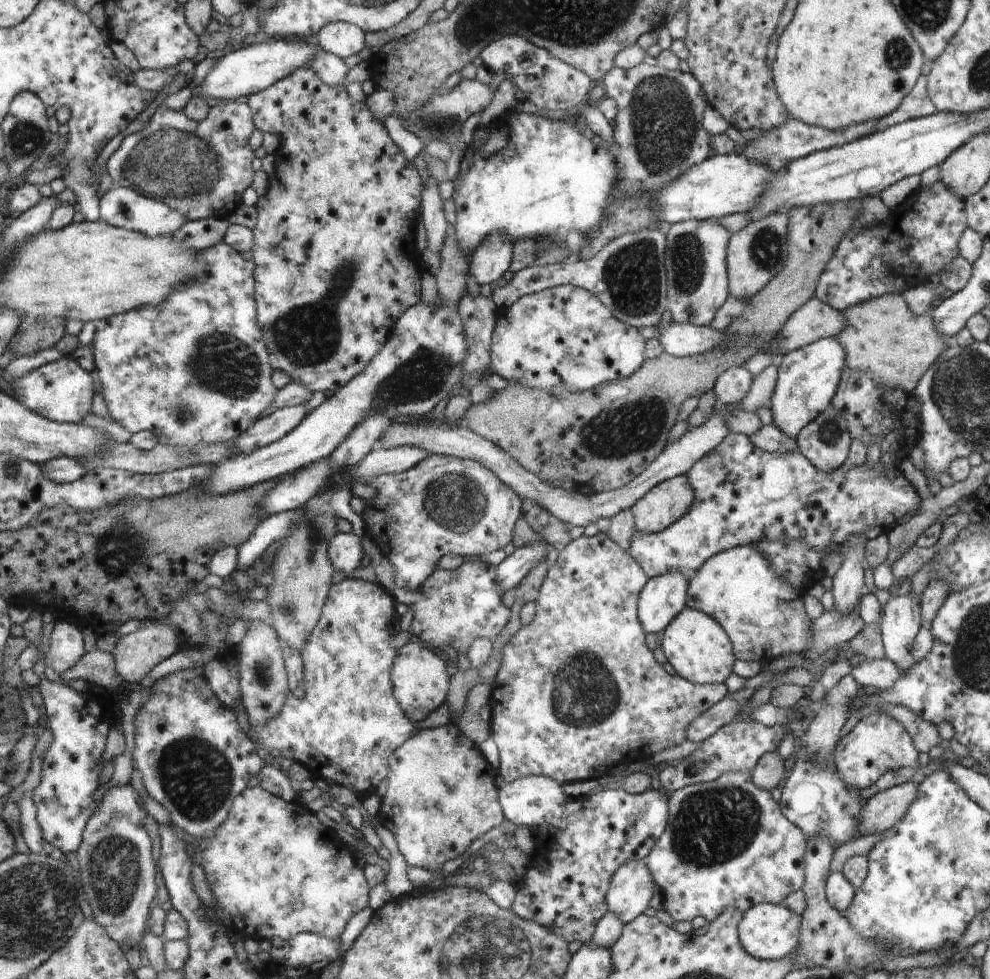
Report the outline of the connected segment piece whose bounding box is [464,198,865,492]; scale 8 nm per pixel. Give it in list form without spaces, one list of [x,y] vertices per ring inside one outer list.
[[[858,198],[852,202],[824,202],[818,206],[798,206],[789,210],[789,260],[785,269],[765,289],[749,299],[743,314],[734,318],[734,322],[726,328],[726,342],[722,342],[722,346],[718,346],[716,350],[686,358],[664,351],[658,358],[647,358],[641,369],[630,377],[606,382],[598,386],[598,390],[586,392],[534,390],[514,383],[504,390],[494,391],[488,402],[473,404],[465,415],[465,424],[475,434],[502,448],[516,464],[536,474],[542,481],[553,483],[560,478],[586,486],[596,483],[598,492],[620,489],[629,484],[638,474],[645,473],[657,461],[658,454],[665,450],[682,402],[686,398],[698,397],[699,394],[713,389],[717,379],[726,373],[726,370],[736,366],[743,367],[745,362],[762,351],[772,338],[781,333],[785,323],[806,305],[810,298],[815,297],[821,275],[830,258],[833,258],[838,242],[849,233],[856,216],[860,214],[864,200],[865,198]]]

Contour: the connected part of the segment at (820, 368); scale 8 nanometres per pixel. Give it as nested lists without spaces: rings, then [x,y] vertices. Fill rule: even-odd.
[[[835,337],[820,338],[788,352],[777,361],[777,365],[777,388],[769,402],[774,426],[786,436],[796,439],[814,418],[833,403],[841,384],[841,375],[846,368],[846,350]]]

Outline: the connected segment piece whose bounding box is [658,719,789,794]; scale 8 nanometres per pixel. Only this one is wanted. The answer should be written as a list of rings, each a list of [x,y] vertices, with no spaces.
[[[733,719],[700,743],[698,750],[692,750],[688,756],[684,756],[673,766],[664,768],[658,774],[660,783],[672,794],[689,785],[716,781],[726,772],[752,773],[766,754],[777,751],[782,738],[788,732],[789,730],[784,725],[766,727],[758,722]]]

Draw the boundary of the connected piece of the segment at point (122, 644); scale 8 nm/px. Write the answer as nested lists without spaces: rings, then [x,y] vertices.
[[[143,621],[137,631],[121,637],[112,652],[118,675],[127,684],[140,683],[156,665],[180,652],[180,644],[177,632],[164,621]]]

